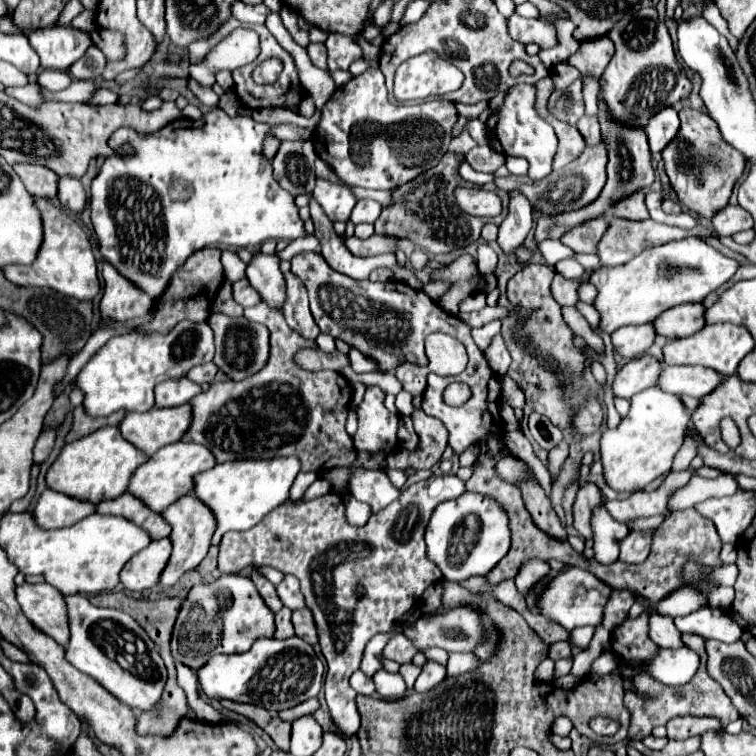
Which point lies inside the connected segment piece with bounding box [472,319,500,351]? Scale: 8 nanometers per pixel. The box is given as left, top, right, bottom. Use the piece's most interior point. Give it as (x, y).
(483, 335)

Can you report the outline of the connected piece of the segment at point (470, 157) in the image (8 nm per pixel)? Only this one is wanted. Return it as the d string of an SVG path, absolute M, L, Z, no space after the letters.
M474 147L472 151L468 151L466 161L470 163L470 167L474 171L482 171L482 173L494 173L498 167L504 165L504 155L500 155L498 151L494 151L492 147Z

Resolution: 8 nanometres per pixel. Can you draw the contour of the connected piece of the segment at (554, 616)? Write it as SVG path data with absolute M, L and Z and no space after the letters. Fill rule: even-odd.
M566 567L562 573L552 577L544 585L544 589L536 599L536 607L540 609L540 615L558 623L566 631L572 631L576 627L598 625L602 621L602 609L610 597L610 591L612 589L606 583L600 583L600 579L596 579L590 571L578 567Z

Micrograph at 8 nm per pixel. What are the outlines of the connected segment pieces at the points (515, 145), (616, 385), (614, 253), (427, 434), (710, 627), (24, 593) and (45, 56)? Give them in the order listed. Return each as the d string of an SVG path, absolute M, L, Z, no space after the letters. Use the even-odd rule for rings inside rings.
M512 87L506 95L504 107L500 113L493 113L488 118L488 131L490 139L497 139L496 148L505 155L520 155L530 163L528 177L532 181L540 181L552 171L552 159L558 147L558 137L554 129L534 111L534 97L536 89L534 87ZM496 123L496 127L494 127Z
M650 355L628 361L616 373L616 379L612 383L614 395L622 397L622 399L630 399L632 395L656 385L656 379L660 375L660 367L662 365Z
M610 217L608 223L610 223L610 225L608 225L606 233L602 235L602 239L598 241L598 249L596 249L596 255L600 257L602 265L606 265L606 267L624 265L624 263L628 263L630 259L634 259L636 255L640 255L646 247L662 245L662 243L668 243L668 241L674 241L674 239L684 239L684 237L694 235L692 229L668 227L668 225L656 223L656 221L652 221L652 219L646 219L646 221L628 221L628 219L620 219L620 217Z
M416 411L412 421L414 421L414 431L420 439L418 447L414 451L396 449L396 451L388 453L388 457L386 457L388 467L394 467L394 469L404 469L404 467L430 469L432 465L440 463L442 453L446 449L446 441L448 441L446 427L438 419L424 415L424 411Z
M710 607L694 611L692 615L686 615L686 617L676 617L674 625L682 633L696 633L704 639L714 637L726 643L736 643L742 637L742 629L734 625L732 619L728 619L728 613L720 609L710 609Z
M24 583L16 589L18 603L24 615L46 635L50 635L62 647L68 645L70 625L68 625L68 605L64 593L48 583L30 585Z
M70 25L34 29L28 33L28 41L38 53L40 65L44 69L58 71L68 71L72 63L76 63L90 47L90 37L84 31L76 31Z

